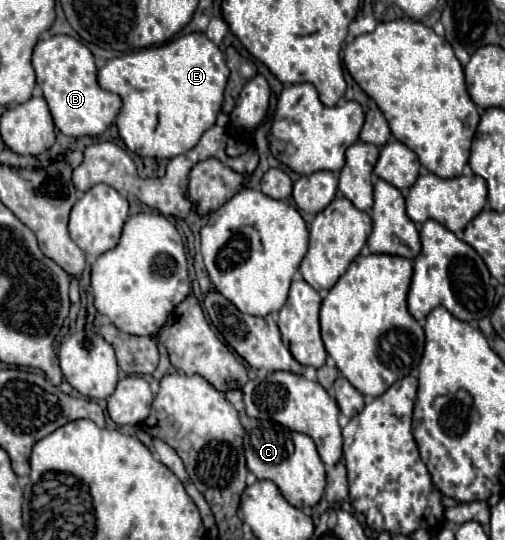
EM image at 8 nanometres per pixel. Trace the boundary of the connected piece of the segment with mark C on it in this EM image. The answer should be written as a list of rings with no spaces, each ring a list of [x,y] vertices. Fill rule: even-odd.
[[[253,419],[247,427],[245,439],[245,457],[247,467],[257,475],[257,479],[273,481],[281,495],[297,509],[313,507],[321,501],[325,493],[325,467],[319,459],[315,443],[309,435],[291,431],[275,421],[259,421]]]

